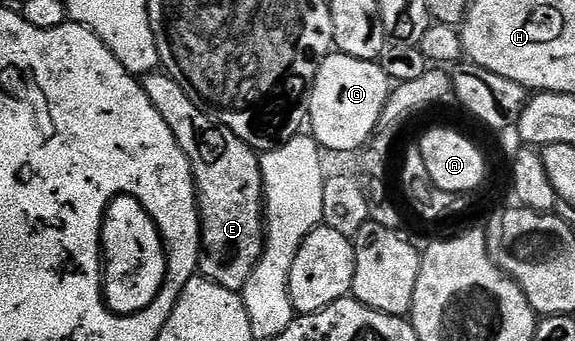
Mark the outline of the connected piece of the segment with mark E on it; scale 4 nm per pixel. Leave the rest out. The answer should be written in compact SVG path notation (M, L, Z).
M166 72L144 74L141 81L143 90L149 96L153 108L157 108L157 112L161 112L161 120L165 120L165 124L169 124L177 144L185 152L185 156L191 165L191 174L195 177L195 196L199 200L199 223L203 229L203 253L199 256L199 274L210 280L213 284L221 284L221 288L242 292L249 280L249 276L255 271L259 257L263 255L263 243L265 241L265 207L263 205L263 177L259 167L260 155L252 150L251 147L245 145L236 134L229 132L229 128L225 128L221 123L212 120L208 114L201 112L201 108L197 108L197 104L193 104L193 100L189 100L189 96L185 96L185 88L181 88L181 84L177 84L177 80L173 80Z

